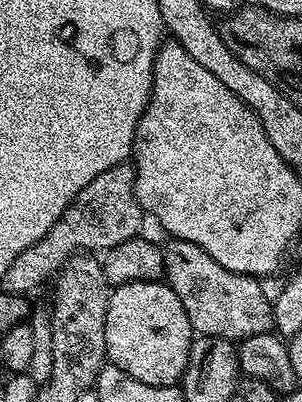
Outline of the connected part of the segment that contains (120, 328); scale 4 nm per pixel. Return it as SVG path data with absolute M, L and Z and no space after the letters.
M164 280L132 281L118 285L110 292L105 324L105 356L115 367L139 379L139 383L176 386L185 374L194 336L187 311L183 311L183 303L179 303L179 295L175 295Z

